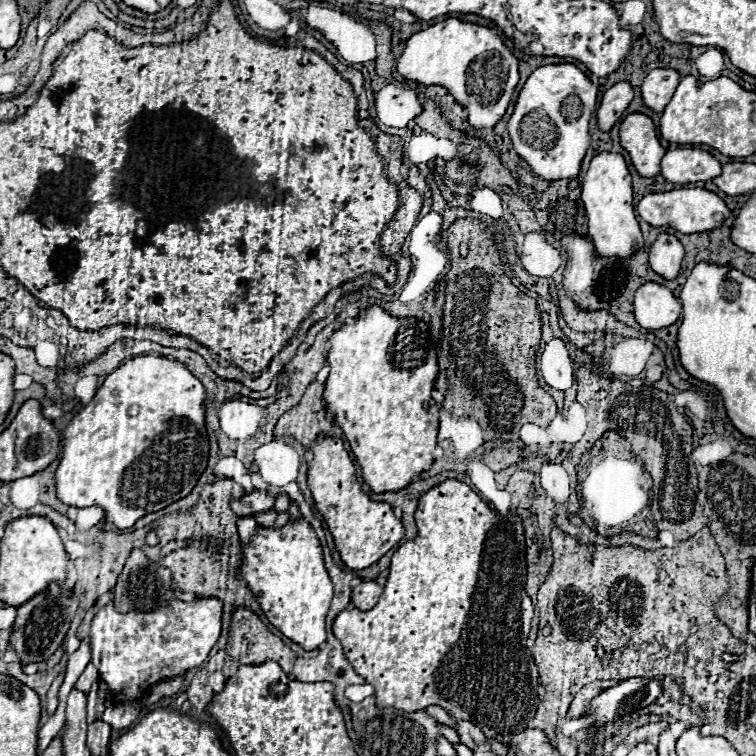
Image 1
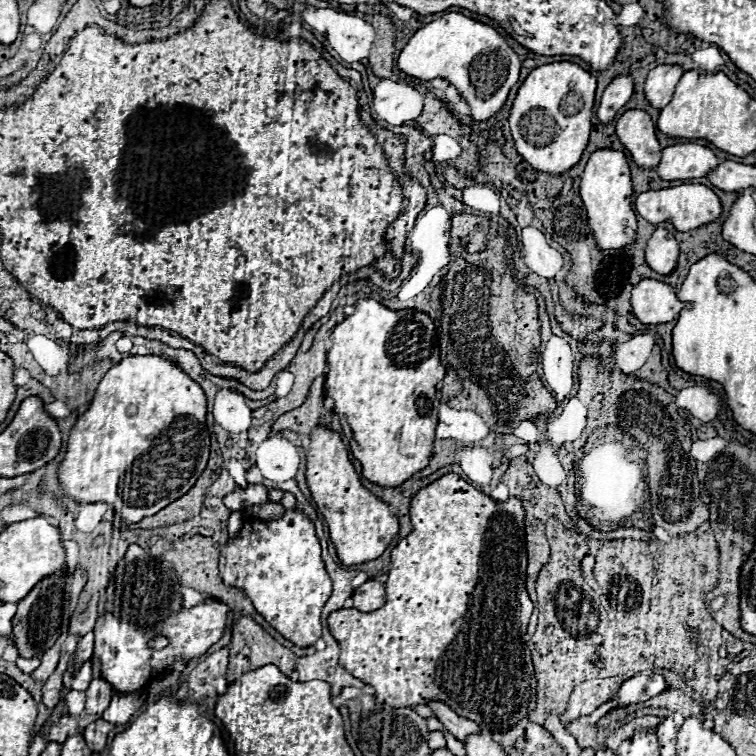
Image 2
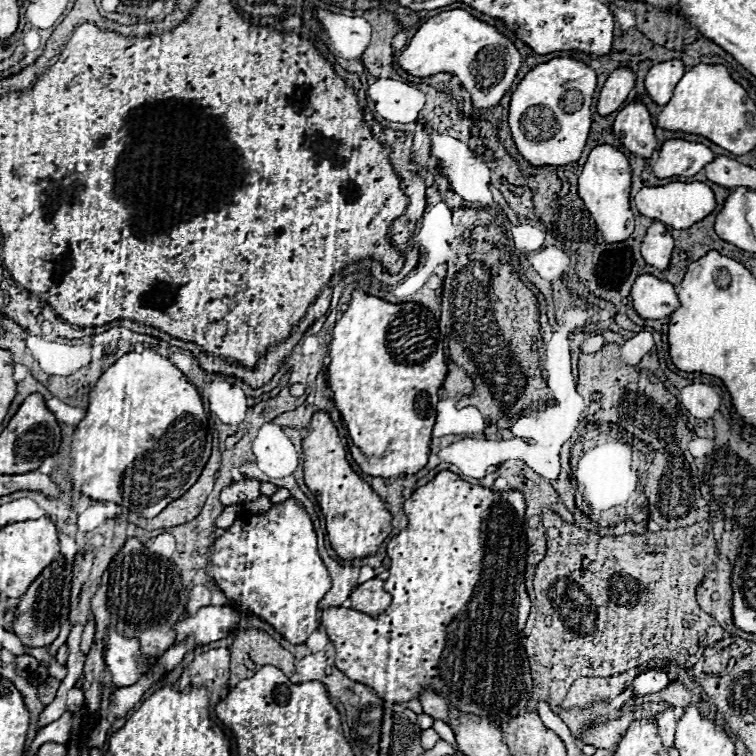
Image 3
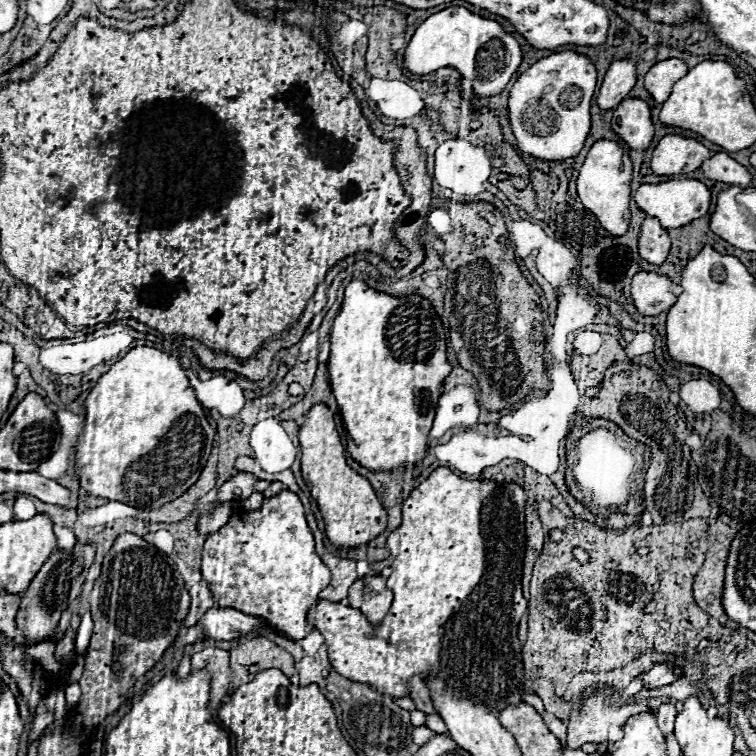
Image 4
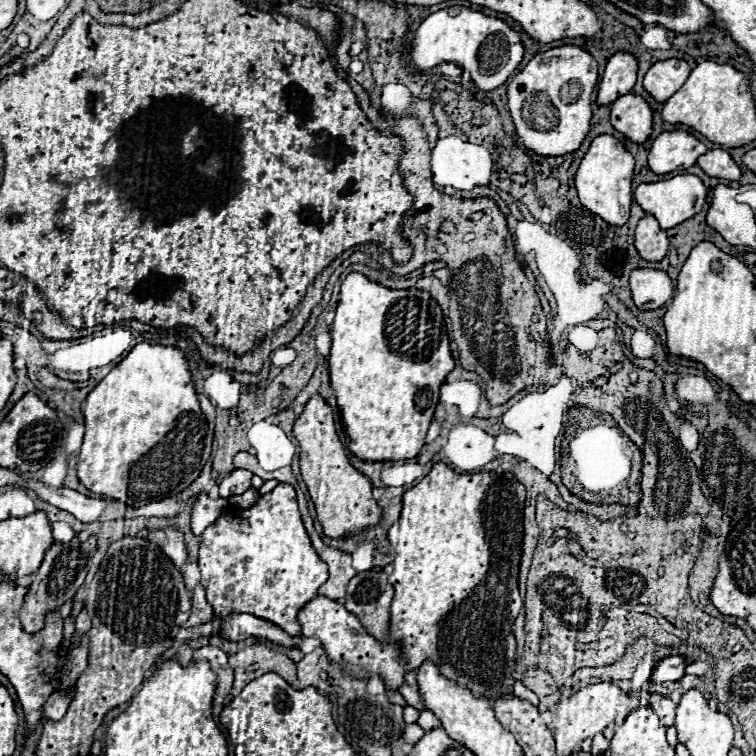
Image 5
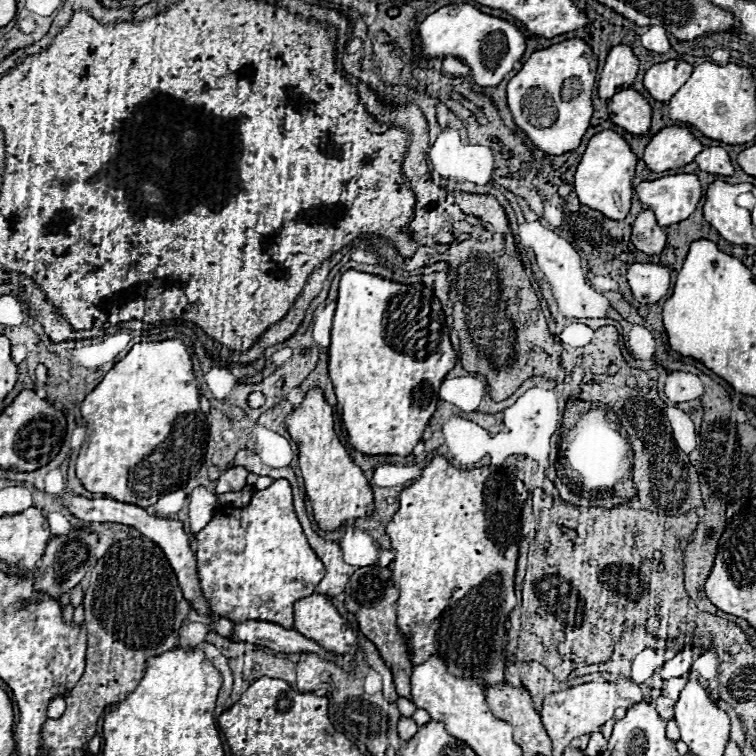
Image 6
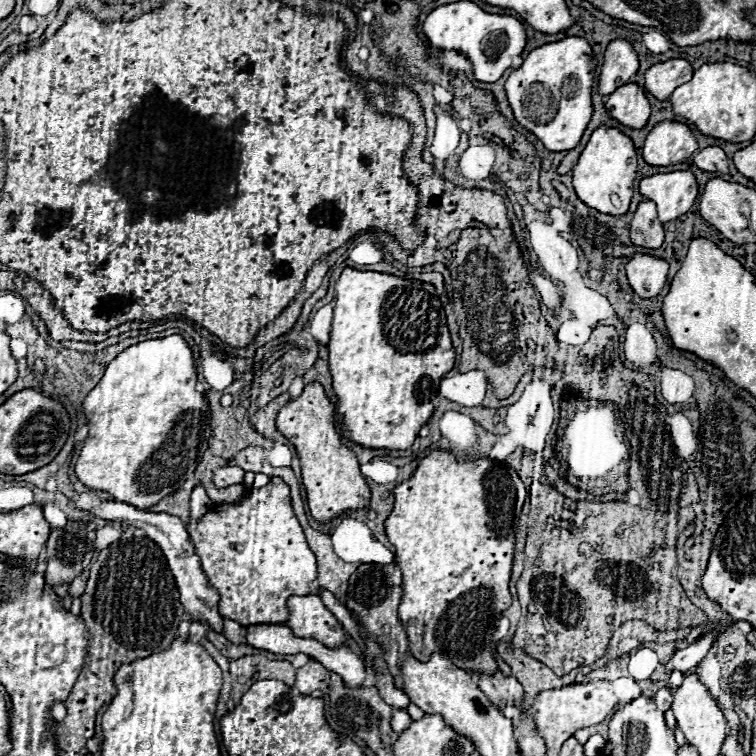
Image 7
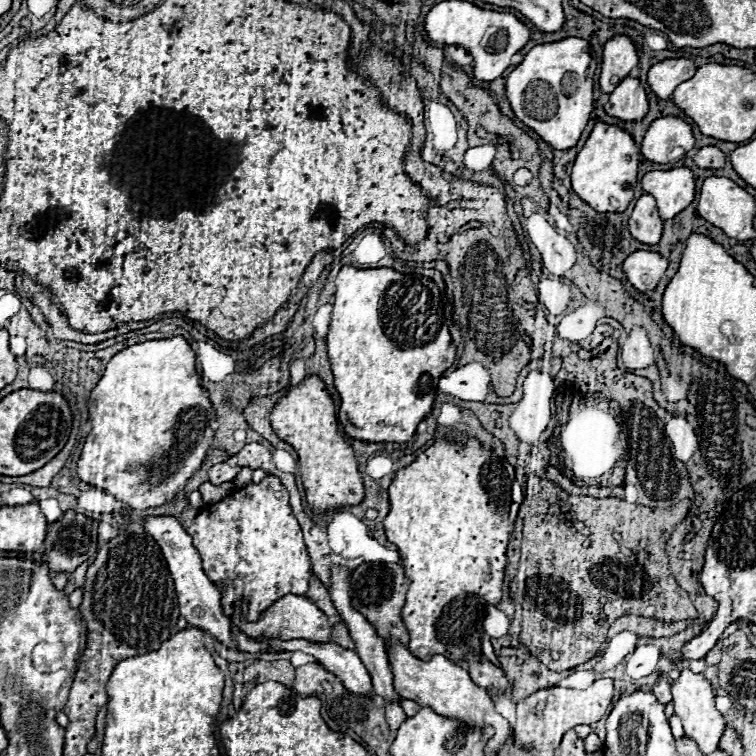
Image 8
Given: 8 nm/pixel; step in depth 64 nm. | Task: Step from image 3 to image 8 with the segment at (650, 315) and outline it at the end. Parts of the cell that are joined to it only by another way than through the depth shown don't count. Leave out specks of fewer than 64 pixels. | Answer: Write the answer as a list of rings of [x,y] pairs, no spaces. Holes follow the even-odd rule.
[[[636,250],[624,260],[622,268],[624,268],[628,282],[636,290],[650,292],[656,288],[656,284],[664,276],[664,272],[668,268],[668,260],[664,256],[660,256],[658,252]]]

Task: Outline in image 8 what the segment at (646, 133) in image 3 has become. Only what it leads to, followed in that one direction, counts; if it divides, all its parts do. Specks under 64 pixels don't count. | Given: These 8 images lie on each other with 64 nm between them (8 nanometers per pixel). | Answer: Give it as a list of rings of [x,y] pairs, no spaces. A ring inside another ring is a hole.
[[[626,76],[624,80],[620,80],[614,92],[610,92],[608,102],[604,104],[604,110],[610,116],[626,122],[642,120],[648,112],[648,98],[640,80],[632,76]]]

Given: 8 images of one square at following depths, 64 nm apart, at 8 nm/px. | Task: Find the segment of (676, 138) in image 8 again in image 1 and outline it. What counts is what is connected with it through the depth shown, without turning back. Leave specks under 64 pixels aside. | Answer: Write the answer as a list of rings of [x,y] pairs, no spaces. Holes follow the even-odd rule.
[[[678,146],[668,150],[660,164],[660,174],[668,182],[706,182],[720,176],[720,162],[706,150],[694,146]]]

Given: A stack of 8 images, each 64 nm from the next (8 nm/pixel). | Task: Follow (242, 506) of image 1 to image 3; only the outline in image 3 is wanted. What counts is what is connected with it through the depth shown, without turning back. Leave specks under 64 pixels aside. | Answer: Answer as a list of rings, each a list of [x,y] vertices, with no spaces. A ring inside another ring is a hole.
[[[242,478],[238,482],[232,482],[220,492],[220,500],[224,506],[252,502],[258,496],[260,496],[260,480],[254,480],[254,478]]]

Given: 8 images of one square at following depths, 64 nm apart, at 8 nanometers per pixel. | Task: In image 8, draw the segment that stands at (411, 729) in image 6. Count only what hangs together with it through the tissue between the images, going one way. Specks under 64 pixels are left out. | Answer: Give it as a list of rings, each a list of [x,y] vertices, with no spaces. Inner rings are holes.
[[[386,702],[386,704],[384,704],[384,710],[386,710],[386,722],[388,722],[390,730],[398,730],[400,724],[404,722],[404,718],[406,718],[404,710],[400,708],[400,704],[396,704],[396,702]]]

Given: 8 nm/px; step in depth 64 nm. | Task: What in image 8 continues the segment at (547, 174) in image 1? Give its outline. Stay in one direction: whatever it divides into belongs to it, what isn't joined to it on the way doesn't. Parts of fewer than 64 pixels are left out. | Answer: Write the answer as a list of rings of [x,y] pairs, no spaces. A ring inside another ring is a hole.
[[[564,38],[558,42],[538,44],[534,46],[524,60],[510,72],[506,78],[506,96],[510,100],[510,106],[518,120],[522,120],[526,126],[530,126],[542,140],[546,140],[556,150],[566,150],[576,146],[582,130],[586,128],[586,122],[590,120],[592,112],[592,78],[588,76],[590,66],[590,44],[582,38]]]

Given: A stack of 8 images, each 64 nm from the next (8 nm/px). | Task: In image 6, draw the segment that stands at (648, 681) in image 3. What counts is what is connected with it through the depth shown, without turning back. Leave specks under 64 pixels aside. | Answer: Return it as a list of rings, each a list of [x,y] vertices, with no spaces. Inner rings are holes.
[[[690,648],[690,650],[678,652],[674,658],[670,658],[670,660],[664,662],[664,666],[660,670],[660,676],[664,680],[668,680],[668,678],[676,678],[676,676],[688,674],[690,668],[692,668],[692,664],[702,656],[702,652],[704,652],[702,648]]]

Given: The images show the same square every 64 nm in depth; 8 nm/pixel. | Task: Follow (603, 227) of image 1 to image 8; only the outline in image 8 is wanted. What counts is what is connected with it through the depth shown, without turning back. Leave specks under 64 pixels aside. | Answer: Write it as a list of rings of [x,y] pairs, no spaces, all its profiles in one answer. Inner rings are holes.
[[[596,122],[584,148],[576,154],[572,166],[572,190],[600,212],[624,212],[634,198],[634,186],[638,182],[640,150],[632,136],[618,126]]]

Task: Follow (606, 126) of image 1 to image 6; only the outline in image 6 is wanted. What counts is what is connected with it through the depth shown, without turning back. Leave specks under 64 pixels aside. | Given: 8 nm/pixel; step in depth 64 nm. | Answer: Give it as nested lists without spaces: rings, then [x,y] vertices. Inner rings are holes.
[[[624,44],[612,46],[612,50],[608,52],[604,70],[600,74],[598,96],[602,100],[608,100],[612,98],[612,94],[626,90],[628,86],[632,86],[636,74],[638,74],[638,58],[630,50],[630,46],[624,46]]]

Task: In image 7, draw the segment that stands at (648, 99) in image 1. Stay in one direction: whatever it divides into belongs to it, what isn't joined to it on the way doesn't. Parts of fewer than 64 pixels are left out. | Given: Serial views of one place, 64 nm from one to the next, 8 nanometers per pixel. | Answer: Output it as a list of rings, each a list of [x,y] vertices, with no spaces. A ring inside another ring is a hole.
[[[672,58],[660,64],[654,64],[648,72],[646,72],[646,90],[656,96],[658,100],[668,100],[672,90],[676,90],[676,86],[688,82],[688,78],[692,78],[694,68],[688,60],[682,58]]]

